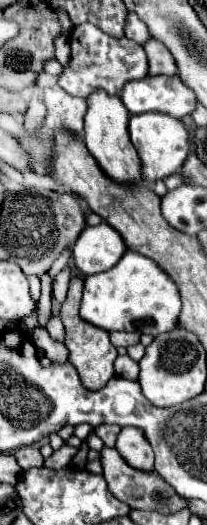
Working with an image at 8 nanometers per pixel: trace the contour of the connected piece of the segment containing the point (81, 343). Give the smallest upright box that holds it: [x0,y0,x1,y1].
[60,278,118,390]

